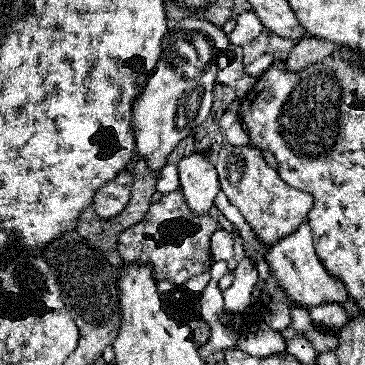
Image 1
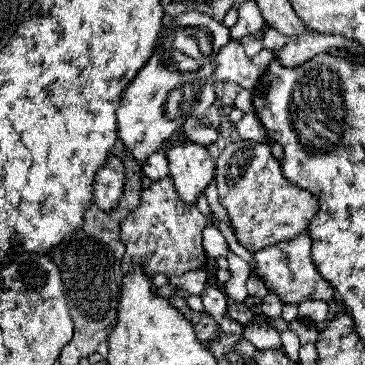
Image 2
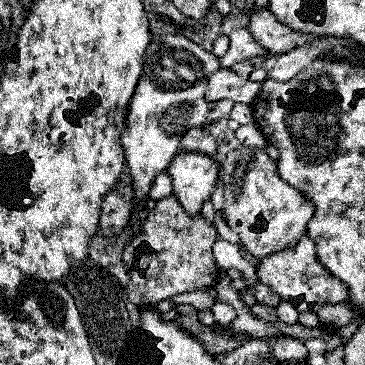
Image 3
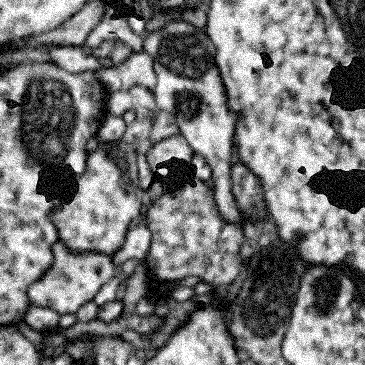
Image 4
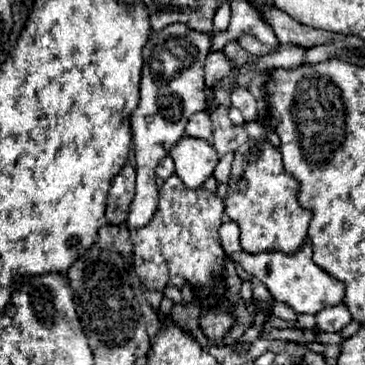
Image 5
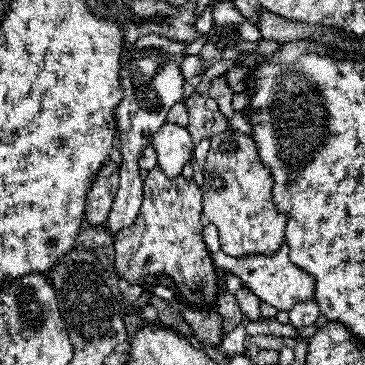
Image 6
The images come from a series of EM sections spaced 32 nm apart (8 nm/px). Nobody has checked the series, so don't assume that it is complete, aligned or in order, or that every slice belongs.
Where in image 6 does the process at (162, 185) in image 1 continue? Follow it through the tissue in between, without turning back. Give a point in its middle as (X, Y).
(149, 160)

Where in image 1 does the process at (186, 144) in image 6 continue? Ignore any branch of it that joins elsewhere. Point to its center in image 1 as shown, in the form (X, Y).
(198, 178)

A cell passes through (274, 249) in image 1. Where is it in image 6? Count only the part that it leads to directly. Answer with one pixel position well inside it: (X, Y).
(274, 278)

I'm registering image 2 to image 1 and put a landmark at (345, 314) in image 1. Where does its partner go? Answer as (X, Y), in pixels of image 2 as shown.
(329, 308)

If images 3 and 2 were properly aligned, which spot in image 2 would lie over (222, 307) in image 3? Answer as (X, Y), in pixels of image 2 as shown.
(213, 295)

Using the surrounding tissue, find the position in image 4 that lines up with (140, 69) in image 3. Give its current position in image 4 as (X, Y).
(216, 59)

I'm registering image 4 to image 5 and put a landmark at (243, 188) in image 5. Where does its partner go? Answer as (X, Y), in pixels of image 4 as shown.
(124, 187)

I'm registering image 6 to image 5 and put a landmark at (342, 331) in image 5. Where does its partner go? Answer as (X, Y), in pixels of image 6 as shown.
(311, 324)

